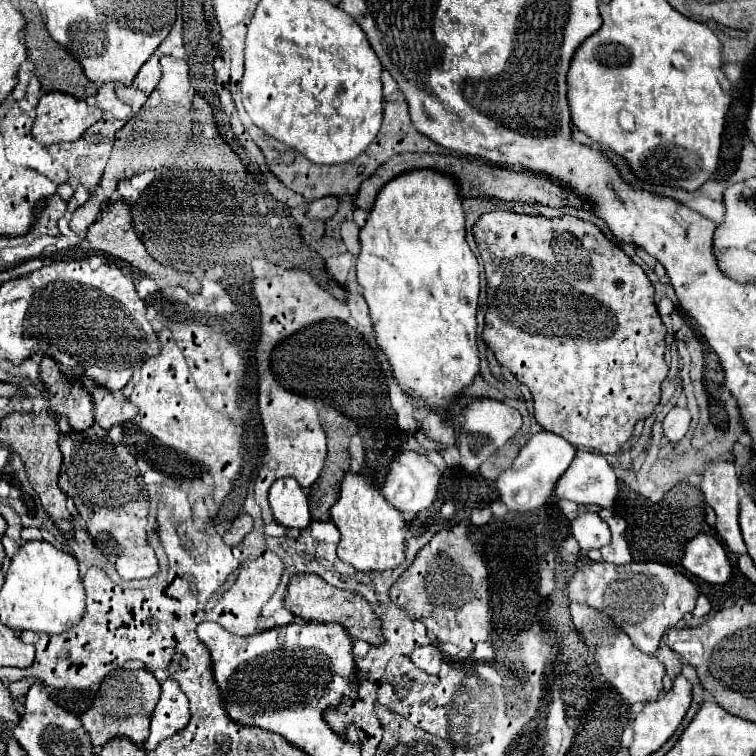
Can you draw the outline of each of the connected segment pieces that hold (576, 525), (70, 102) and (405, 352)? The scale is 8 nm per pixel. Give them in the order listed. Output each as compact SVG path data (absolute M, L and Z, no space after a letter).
M583 513L571 523L571 533L583 551L601 549L611 543L611 531L597 513Z
M45 93L37 105L31 133L41 145L77 141L101 115L101 109L89 107L83 99L67 93Z
M413 169L405 171L399 177L393 177L377 195L375 205L359 233L361 239L361 253L357 257L357 281L363 287L363 297L369 305L369 315L373 321L373 329L377 333L377 343L393 363L393 373L397 383L407 387L407 393L413 397L421 397L427 401L427 405L435 411L439 411L445 417L451 417L449 403L459 395L459 391L475 379L479 373L479 357L477 357L477 343L475 343L475 313L477 313L477 297L479 297L479 263L473 251L469 249L469 243L465 239L465 211L463 211L463 197L461 197L461 185L455 177L435 171L435 169Z

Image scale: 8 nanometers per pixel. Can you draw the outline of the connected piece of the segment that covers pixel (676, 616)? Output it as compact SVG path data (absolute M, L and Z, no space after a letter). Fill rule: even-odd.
M649 561L649 563L593 563L575 573L569 583L569 599L587 603L601 613L609 615L639 647L643 653L653 655L667 629L675 627L687 613L693 611L697 601L697 587L673 567Z

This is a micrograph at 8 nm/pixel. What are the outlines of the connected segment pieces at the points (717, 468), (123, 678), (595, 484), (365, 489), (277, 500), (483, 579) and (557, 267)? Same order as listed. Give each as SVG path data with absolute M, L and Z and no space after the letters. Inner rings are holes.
M713 461L703 473L701 491L705 501L717 513L715 529L727 547L735 553L745 553L745 543L739 529L739 477L731 461Z
M117 669L117 671L109 673L101 681L99 693L97 693L91 709L85 711L81 717L83 727L91 735L93 749L99 751L107 743L107 739L111 739L115 735L125 735L135 743L145 741L145 737L149 733L149 719L157 705L159 693L161 693L159 683L153 677L153 673L147 669L137 669L137 671Z
M577 451L573 463L557 481L555 499L569 499L575 503L595 503L611 507L617 499L617 477L611 465L599 453Z
M363 475L343 479L339 501L333 505L333 523L341 531L337 557L343 563L353 565L357 571L395 569L405 561L407 521L403 513L385 499L381 489L371 483L371 479Z
M291 477L279 479L271 485L269 505L271 505L271 511L273 511L275 519L283 527L307 529L309 523L311 523L307 495L303 493L301 485Z
M465 523L439 531L415 557L413 565L391 587L391 599L403 611L423 621L429 635L453 643L471 653L477 641L485 641L491 629L487 567L481 553L471 545Z
M491 211L477 219L473 225L473 235L477 249L481 253L487 277L487 315L485 315L485 329L483 341L495 353L497 361L507 367L517 381L529 387L535 401L535 419L545 429L563 439L567 439L573 447L589 447L603 455L617 453L625 441L631 437L633 427L639 419L647 419L661 401L661 381L667 377L667 363L665 363L665 335L667 329L661 321L661 315L655 307L655 289L643 269L633 263L613 241L609 241L601 229L589 221L577 219L573 215L563 217L543 217L543 215L521 215L515 211Z

